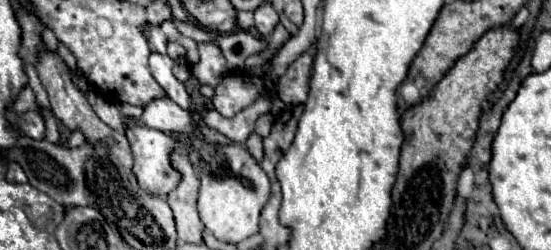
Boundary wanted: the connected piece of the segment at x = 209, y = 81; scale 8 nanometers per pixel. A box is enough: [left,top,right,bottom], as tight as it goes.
[189,41,227,87]

